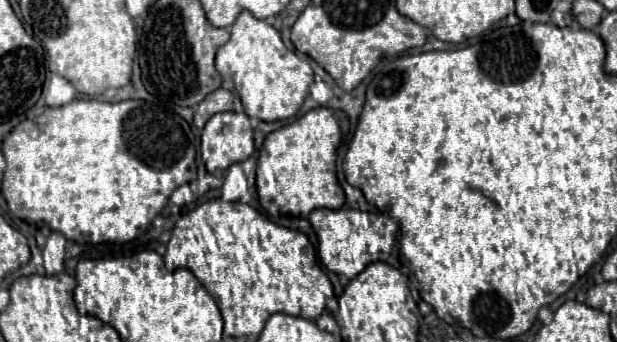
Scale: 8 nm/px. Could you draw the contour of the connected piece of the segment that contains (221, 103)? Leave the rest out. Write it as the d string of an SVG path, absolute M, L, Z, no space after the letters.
M225 88L211 92L199 106L195 106L195 126L201 130L205 122L217 112L243 112L240 99Z

